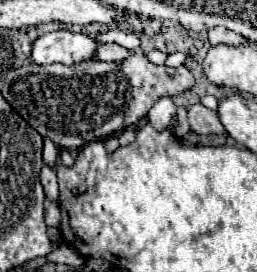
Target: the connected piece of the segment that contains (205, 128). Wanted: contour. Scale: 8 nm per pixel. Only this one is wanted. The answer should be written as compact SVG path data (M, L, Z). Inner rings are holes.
M201 103L189 107L189 127L197 135L221 135L225 133L223 123L219 121L219 115Z

